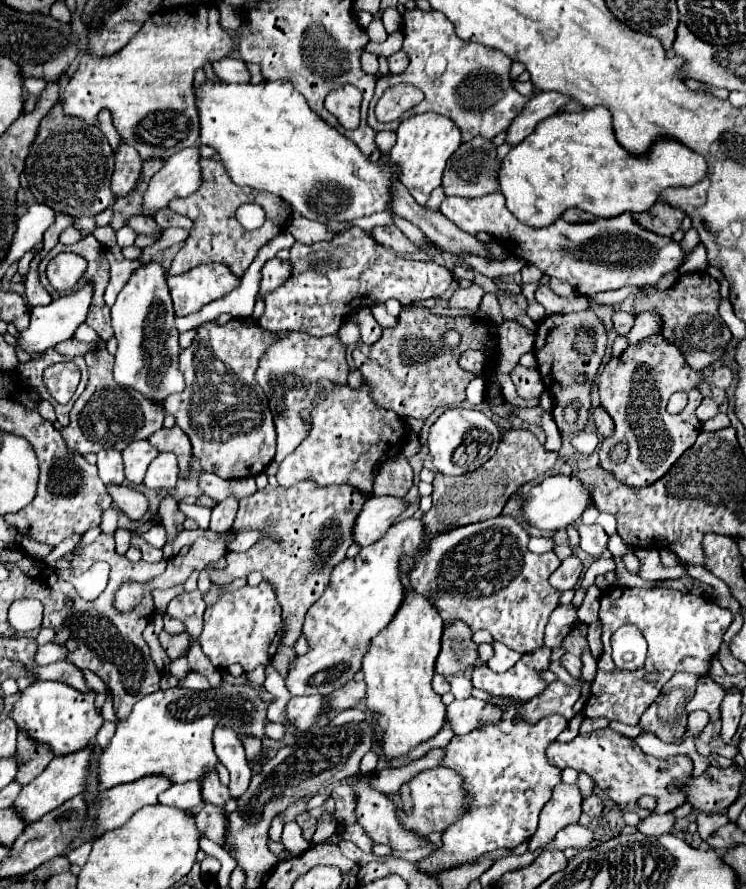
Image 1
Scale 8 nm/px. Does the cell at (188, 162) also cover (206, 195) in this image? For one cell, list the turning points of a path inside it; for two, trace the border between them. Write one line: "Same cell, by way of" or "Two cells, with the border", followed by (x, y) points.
Two cells, with the border (168, 206), (172, 199), (188, 197), (188, 195), (191, 195), (200, 188), (203, 181), (201, 158)

